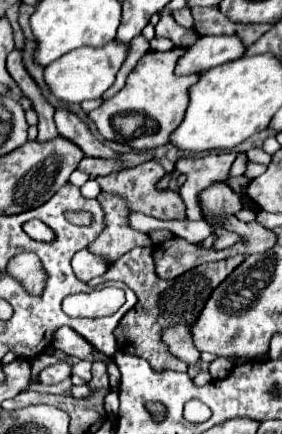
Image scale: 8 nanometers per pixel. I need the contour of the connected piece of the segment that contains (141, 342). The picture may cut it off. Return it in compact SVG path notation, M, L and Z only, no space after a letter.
M136 247L130 253L122 255L118 261L114 261L110 265L110 269L92 279L90 285L100 285L108 279L114 281L122 281L126 283L138 297L138 303L134 305L134 309L130 309L130 313L126 313L126 317L122 317L122 321L118 323L118 327L114 329L116 335L116 345L118 351L130 353L130 355L138 355L144 357L146 361L150 361L150 365L154 365L154 369L174 369L174 371L188 371L188 363L180 361L178 357L174 357L168 349L168 345L162 341L162 331L174 325L186 325L192 327L198 319L198 315L202 313L206 301L210 299L212 291L244 261L242 255L224 259L224 261L216 261L216 263L208 263L208 265L200 265L172 281L160 279L154 271L154 263L152 263L152 249L150 247Z

